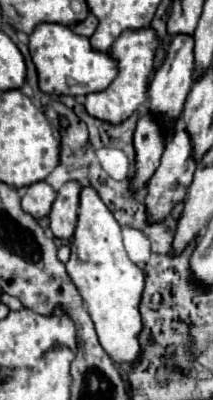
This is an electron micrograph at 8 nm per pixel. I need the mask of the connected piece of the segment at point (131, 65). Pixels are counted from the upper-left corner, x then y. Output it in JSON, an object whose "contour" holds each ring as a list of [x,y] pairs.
{"contour":[[[144,27],[138,31],[124,31],[112,45],[110,53],[120,61],[118,77],[100,93],[90,93],[84,101],[86,111],[102,121],[108,123],[122,123],[126,121],[140,105],[148,103],[148,75],[154,67],[156,51],[160,49],[160,39],[152,27]]]}

